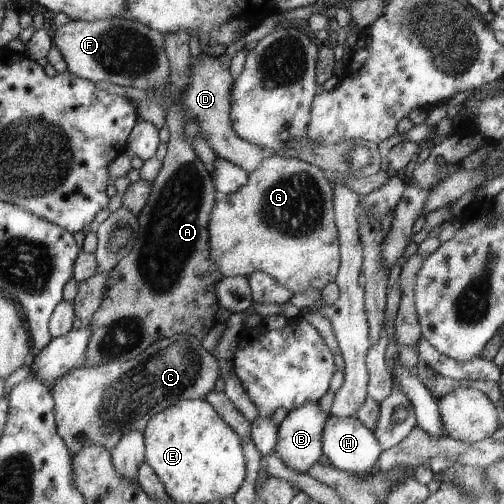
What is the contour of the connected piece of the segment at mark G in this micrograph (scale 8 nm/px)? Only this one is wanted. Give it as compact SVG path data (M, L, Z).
M274 154L248 176L248 182L240 190L226 195L222 202L215 202L211 212L211 256L224 276L249 277L256 271L262 271L296 295L308 289L321 292L326 284L335 282L342 266L342 253L339 251L338 225L335 223L334 188L326 172L298 157Z

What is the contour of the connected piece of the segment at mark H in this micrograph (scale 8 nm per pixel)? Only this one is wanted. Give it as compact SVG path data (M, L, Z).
M329 415L322 438L323 454L330 460L329 465L352 474L361 475L378 467L384 450L374 432L360 419L354 417L337 417Z

